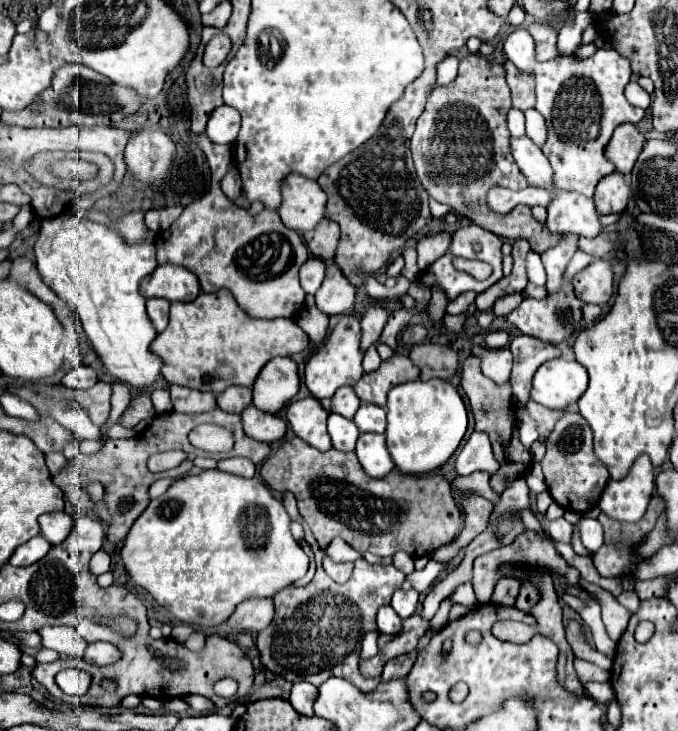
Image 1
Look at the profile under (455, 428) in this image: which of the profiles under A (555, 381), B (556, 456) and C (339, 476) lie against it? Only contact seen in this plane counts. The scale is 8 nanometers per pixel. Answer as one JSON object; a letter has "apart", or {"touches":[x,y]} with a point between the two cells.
{"A":"apart","B":"apart","C":{"touches":[415,473]}}

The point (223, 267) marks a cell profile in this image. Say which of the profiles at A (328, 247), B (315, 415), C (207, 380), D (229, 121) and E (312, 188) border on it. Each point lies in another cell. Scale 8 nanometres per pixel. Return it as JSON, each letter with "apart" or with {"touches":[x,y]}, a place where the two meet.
{"A":{"touches":[306,245]},"B":"apart","C":{"touches":[245,310]},"D":{"touches":[215,142]},"E":{"touches":[287,226]}}

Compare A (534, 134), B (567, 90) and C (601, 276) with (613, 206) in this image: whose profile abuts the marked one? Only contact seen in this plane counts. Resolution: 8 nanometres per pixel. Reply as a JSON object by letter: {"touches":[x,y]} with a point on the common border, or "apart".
{"A":"apart","B":{"touches":[599,180]},"C":"apart"}

